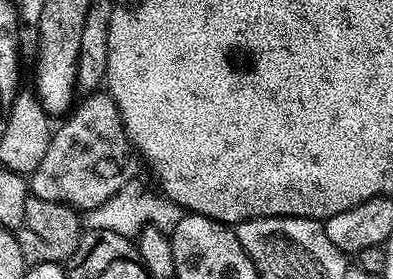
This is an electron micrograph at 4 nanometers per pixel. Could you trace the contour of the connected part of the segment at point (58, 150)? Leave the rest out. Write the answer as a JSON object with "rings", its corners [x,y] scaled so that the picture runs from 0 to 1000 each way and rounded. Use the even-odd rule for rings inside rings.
{"rings":[[[232,323],[214,344],[221,348],[188,376],[193,416],[173,412],[158,434],[163,444],[132,470],[115,566],[74,631],[76,699],[125,724],[173,731],[193,753],[257,738],[257,724],[298,695],[308,667],[341,642],[349,595],[349,566],[323,559],[323,541],[336,527],[333,516],[313,516],[323,473],[282,333]]]}

